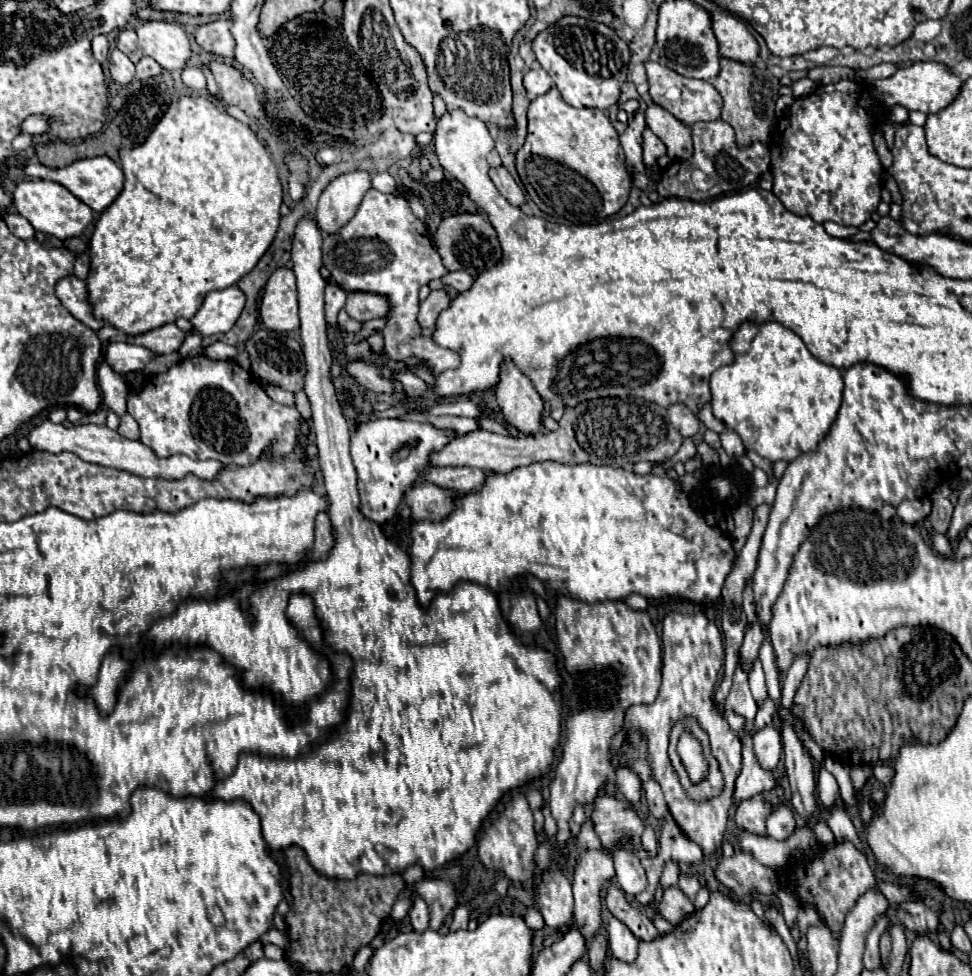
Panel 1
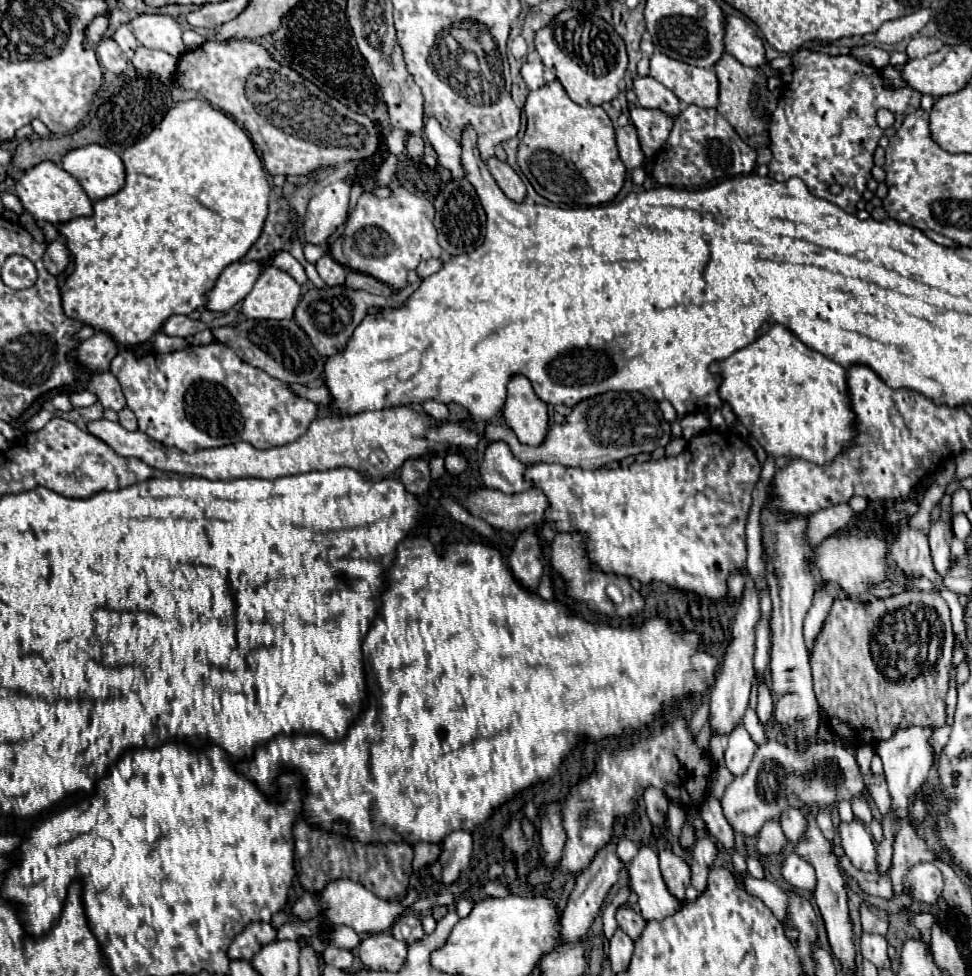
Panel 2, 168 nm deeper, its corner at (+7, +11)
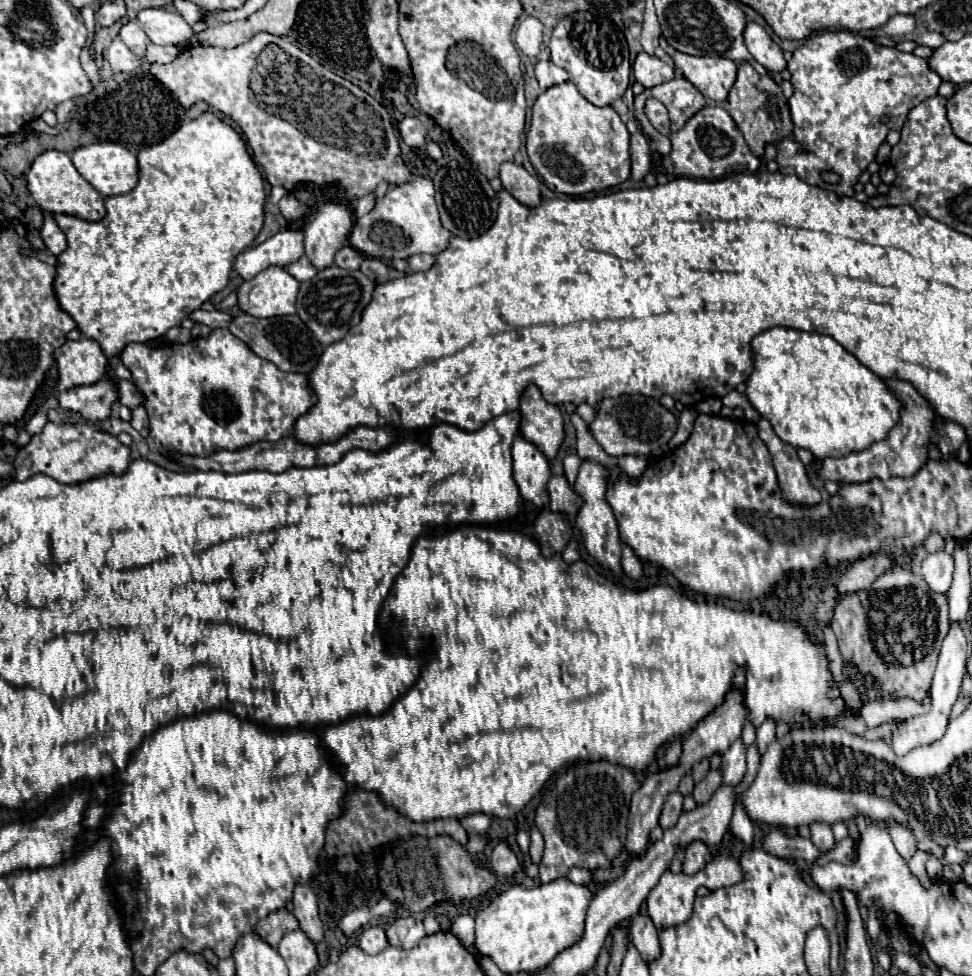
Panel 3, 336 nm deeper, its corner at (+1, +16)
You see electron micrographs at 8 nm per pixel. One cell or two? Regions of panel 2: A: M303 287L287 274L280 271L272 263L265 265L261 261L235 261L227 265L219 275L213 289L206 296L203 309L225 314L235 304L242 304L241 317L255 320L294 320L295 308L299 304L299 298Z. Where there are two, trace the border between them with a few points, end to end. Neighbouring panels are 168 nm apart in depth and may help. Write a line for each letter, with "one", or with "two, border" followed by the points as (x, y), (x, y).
A: two, border (265, 265), (253, 284), (241, 302)

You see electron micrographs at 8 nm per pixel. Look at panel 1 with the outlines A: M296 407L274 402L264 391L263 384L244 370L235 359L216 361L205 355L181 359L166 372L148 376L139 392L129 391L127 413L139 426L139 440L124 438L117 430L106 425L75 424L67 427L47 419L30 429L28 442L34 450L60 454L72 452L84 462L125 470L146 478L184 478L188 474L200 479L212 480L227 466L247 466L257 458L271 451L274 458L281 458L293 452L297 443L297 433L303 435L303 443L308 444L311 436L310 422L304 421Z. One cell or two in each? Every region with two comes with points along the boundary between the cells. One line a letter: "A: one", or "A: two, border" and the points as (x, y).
A: two, border (138, 440), (147, 445), (159, 457), (181, 453), (191, 459), (216, 459), (223, 466)

